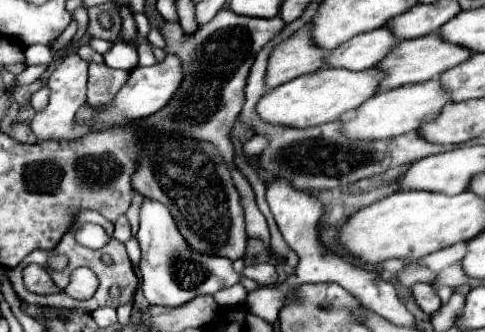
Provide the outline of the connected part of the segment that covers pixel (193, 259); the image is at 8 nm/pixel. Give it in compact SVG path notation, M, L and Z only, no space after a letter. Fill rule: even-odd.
M151 199L143 201L137 241L141 245L141 263L139 263L141 289L151 305L181 307L187 301L199 297L201 293L215 293L239 281L239 275L231 267L233 261L215 255L199 255L191 251L187 243L183 243L183 237L179 235L175 221L171 219L171 213L167 211L167 207L163 207L163 203L155 203ZM185 261L195 265L193 271L179 271L179 263Z

